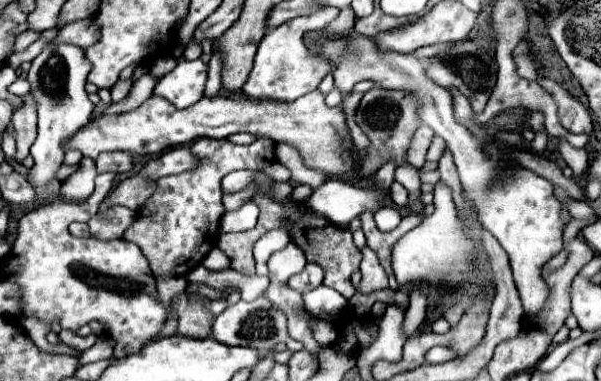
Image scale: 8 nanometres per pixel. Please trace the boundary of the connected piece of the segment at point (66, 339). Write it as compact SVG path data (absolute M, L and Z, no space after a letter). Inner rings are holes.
M61 329L61 331L59 331L59 339L61 339L65 345L69 345L69 347L73 347L73 349L77 349L77 351L81 353L81 351L89 349L89 347L97 341L97 335L87 335L87 337L81 337L81 335L73 333L73 331Z

